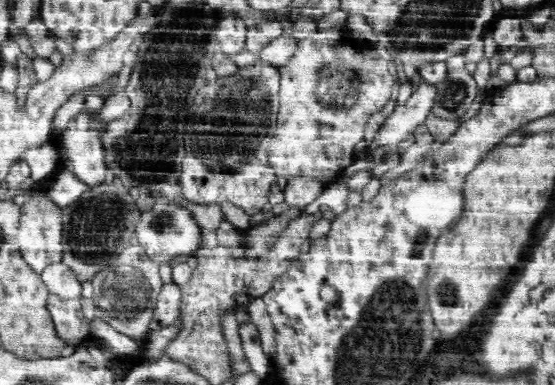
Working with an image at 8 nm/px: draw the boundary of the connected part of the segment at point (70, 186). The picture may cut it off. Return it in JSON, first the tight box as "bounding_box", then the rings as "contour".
{"bounding_box":[45,170,90,208],"contour":[[[58,170],[51,185],[45,190],[45,194],[53,197],[62,208],[74,201],[77,201],[83,193],[89,191],[90,185],[79,179],[73,172],[68,170]]]}

